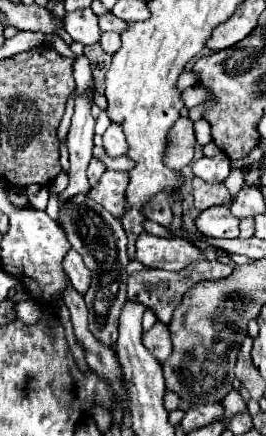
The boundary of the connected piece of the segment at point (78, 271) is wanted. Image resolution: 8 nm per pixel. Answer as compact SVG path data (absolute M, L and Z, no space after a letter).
M71 249L71 251L65 255L63 267L65 267L65 273L67 273L69 279L71 279L73 289L75 289L79 295L85 295L87 289L89 289L89 283L91 283L91 275L89 275L89 269L85 267L81 255L77 255L77 251Z

